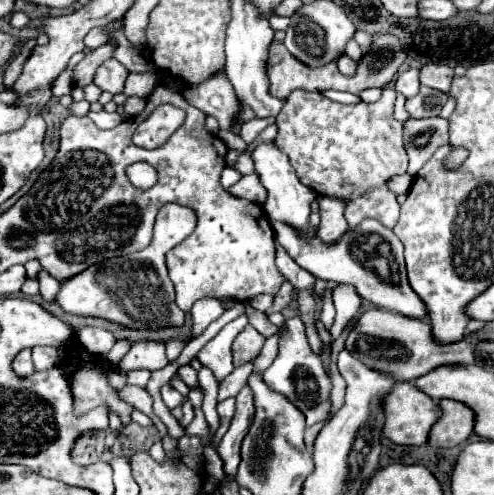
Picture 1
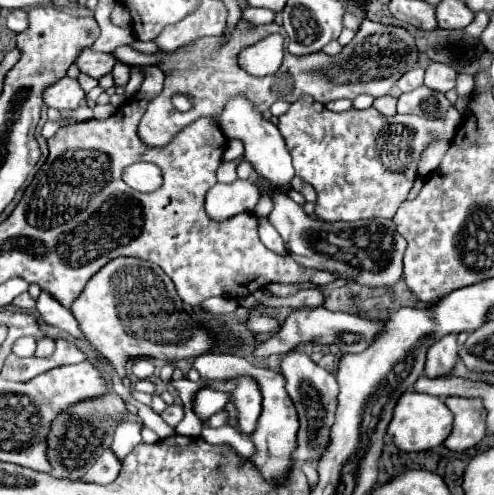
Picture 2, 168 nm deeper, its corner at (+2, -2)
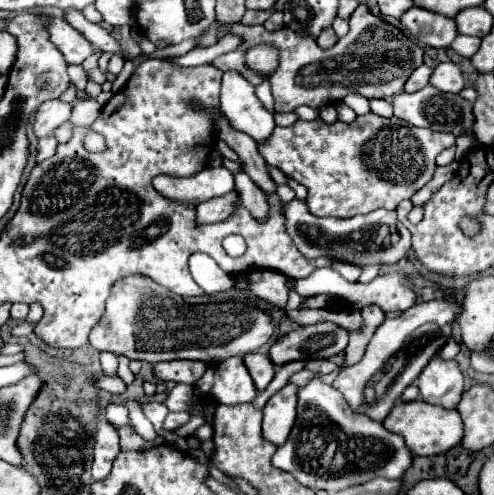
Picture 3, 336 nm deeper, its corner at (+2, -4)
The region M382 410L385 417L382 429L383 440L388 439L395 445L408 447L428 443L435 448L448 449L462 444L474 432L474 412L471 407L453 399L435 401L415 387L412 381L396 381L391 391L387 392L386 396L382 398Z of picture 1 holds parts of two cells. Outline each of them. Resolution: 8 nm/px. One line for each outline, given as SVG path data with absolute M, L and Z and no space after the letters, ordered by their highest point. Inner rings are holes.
M396 381L394 387L382 398L384 424L383 440L388 439L395 445L419 446L428 443L429 431L441 417L438 401L424 394L412 381Z
M441 399L438 405L441 417L429 431L428 444L440 449L454 448L473 434L474 412L453 399Z

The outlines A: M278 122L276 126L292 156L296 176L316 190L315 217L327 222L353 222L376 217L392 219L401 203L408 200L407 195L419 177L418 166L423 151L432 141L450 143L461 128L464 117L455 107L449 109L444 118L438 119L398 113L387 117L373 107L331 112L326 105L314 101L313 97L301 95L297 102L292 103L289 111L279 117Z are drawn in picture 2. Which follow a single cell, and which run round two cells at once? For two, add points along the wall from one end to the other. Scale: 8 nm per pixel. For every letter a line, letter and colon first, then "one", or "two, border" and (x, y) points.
A: one

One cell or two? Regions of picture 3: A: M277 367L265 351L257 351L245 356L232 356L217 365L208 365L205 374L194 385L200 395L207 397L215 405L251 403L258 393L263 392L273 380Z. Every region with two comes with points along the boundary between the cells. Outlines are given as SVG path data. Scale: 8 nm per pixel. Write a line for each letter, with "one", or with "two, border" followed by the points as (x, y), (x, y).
A: two, border (242, 357), (253, 386), (258, 392)

